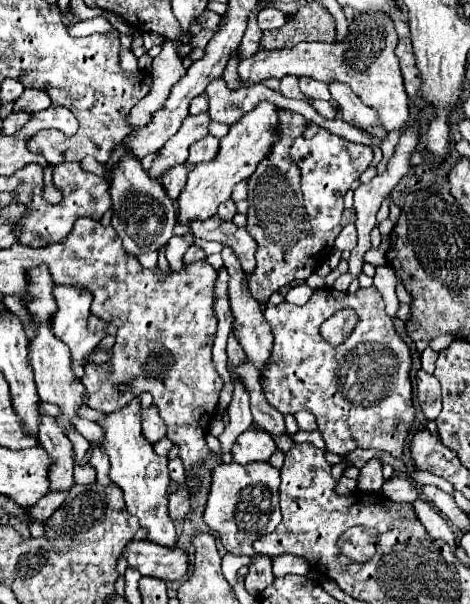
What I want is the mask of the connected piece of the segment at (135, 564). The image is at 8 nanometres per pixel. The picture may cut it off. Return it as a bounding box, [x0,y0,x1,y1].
[120,540,188,580]

